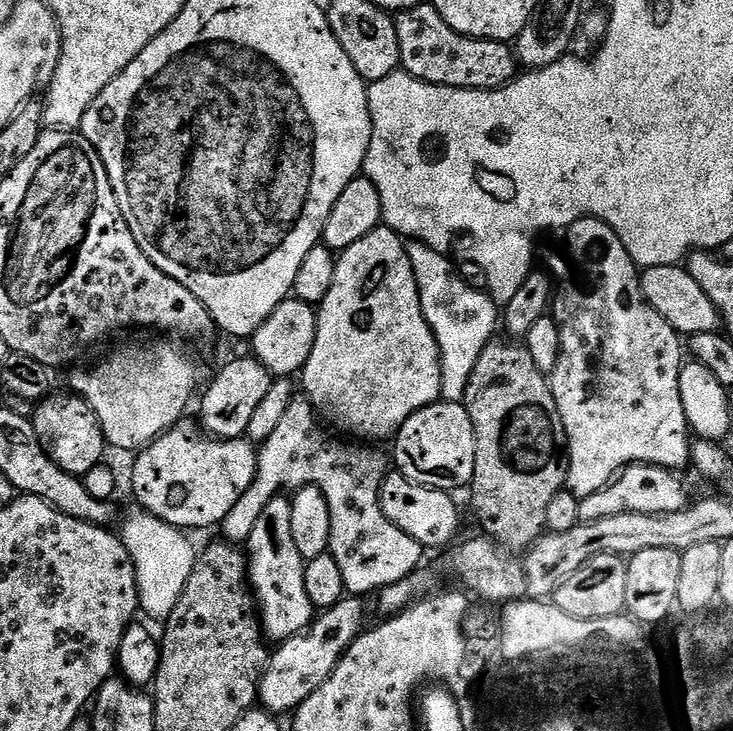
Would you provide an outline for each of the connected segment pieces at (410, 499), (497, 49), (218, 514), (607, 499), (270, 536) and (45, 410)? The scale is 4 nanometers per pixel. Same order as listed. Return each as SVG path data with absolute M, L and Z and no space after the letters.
M398 470L389 471L380 484L380 506L382 514L388 521L410 534L410 538L417 540L425 549L440 548L443 544L453 543L452 535L460 524L460 514L456 510L456 504L449 493L437 488L427 488L408 480Z
M417 2L413 8L405 8L394 16L396 27L399 67L427 84L441 84L451 88L503 88L518 72L518 61L507 43L498 40L475 40L463 36L440 18L438 10L431 4Z
M181 422L172 425L167 432L163 432L135 457L136 465L132 468L132 492L140 503L137 505L151 516L157 516L162 522L181 530L208 528L211 524L223 525L226 514L234 510L234 502L238 502L238 498L246 494L246 490L256 477L258 452L247 439L205 438L201 429L193 424Z
M629 464L608 485L594 494L583 497L578 506L578 521L600 520L614 514L670 514L688 507L690 497L670 468L658 468L655 464Z
M278 494L269 501L258 514L254 530L250 530L246 541L246 580L254 597L258 627L269 641L280 640L276 642L288 642L284 640L291 636L299 637L314 620L312 603L310 598L306 598L306 561L302 554L298 554L298 546L294 546L294 533L290 531L292 501L288 498L283 500L284 498Z
M52 394L41 400L35 405L36 416L31 417L31 422L34 435L40 441L40 447L44 449L48 459L53 460L63 472L82 478L105 459L106 441L98 418L92 413L88 403L75 394L67 395Z

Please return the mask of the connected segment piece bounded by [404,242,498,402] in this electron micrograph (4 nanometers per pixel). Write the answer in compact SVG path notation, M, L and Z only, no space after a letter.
M415 242L405 243L404 249L416 279L416 289L420 295L420 309L424 315L424 321L430 326L440 351L440 395L448 402L463 401L472 367L484 352L485 345L493 339L495 332L492 331L498 328L497 305L487 291L481 290L479 287L477 287L478 289L471 288L462 277L456 276L455 270L452 269L454 267L453 261L449 257L430 250L425 244Z

